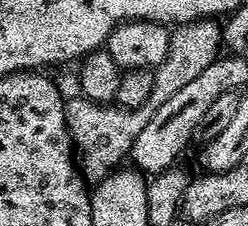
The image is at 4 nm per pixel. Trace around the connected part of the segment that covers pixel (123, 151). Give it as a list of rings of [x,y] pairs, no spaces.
[[[215,18],[196,19],[193,23],[181,23],[170,34],[168,56],[154,71],[152,92],[147,103],[141,107],[122,107],[119,105],[101,105],[92,99],[75,97],[68,99],[64,105],[68,136],[72,138],[72,146],[78,156],[78,167],[89,184],[101,183],[107,175],[121,166],[120,158],[127,156],[132,149],[132,142],[142,133],[146,121],[158,108],[178,89],[183,89],[206,65],[210,65],[222,51],[222,27]]]

